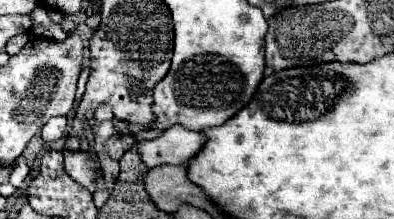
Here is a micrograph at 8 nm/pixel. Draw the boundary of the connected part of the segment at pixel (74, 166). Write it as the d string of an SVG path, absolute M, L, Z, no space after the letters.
M63 150L65 154L65 170L67 174L79 182L81 186L87 186L87 190L95 190L95 172L99 166L95 166L89 158L87 150L79 150L79 152L69 152Z

